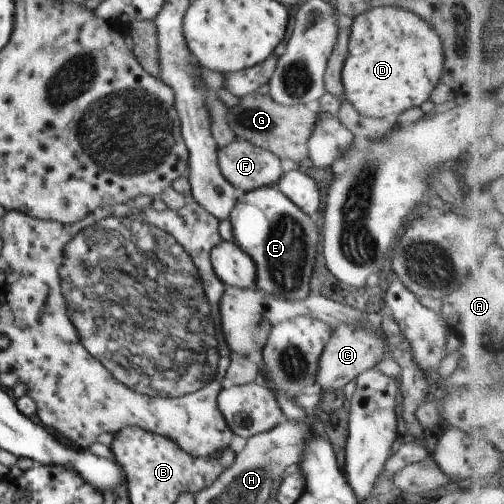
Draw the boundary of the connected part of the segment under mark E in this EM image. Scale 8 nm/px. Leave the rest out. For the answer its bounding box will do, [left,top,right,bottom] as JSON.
[228,185,320,301]

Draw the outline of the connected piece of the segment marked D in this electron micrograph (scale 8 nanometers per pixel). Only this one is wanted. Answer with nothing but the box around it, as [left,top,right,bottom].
[341,5,449,119]

